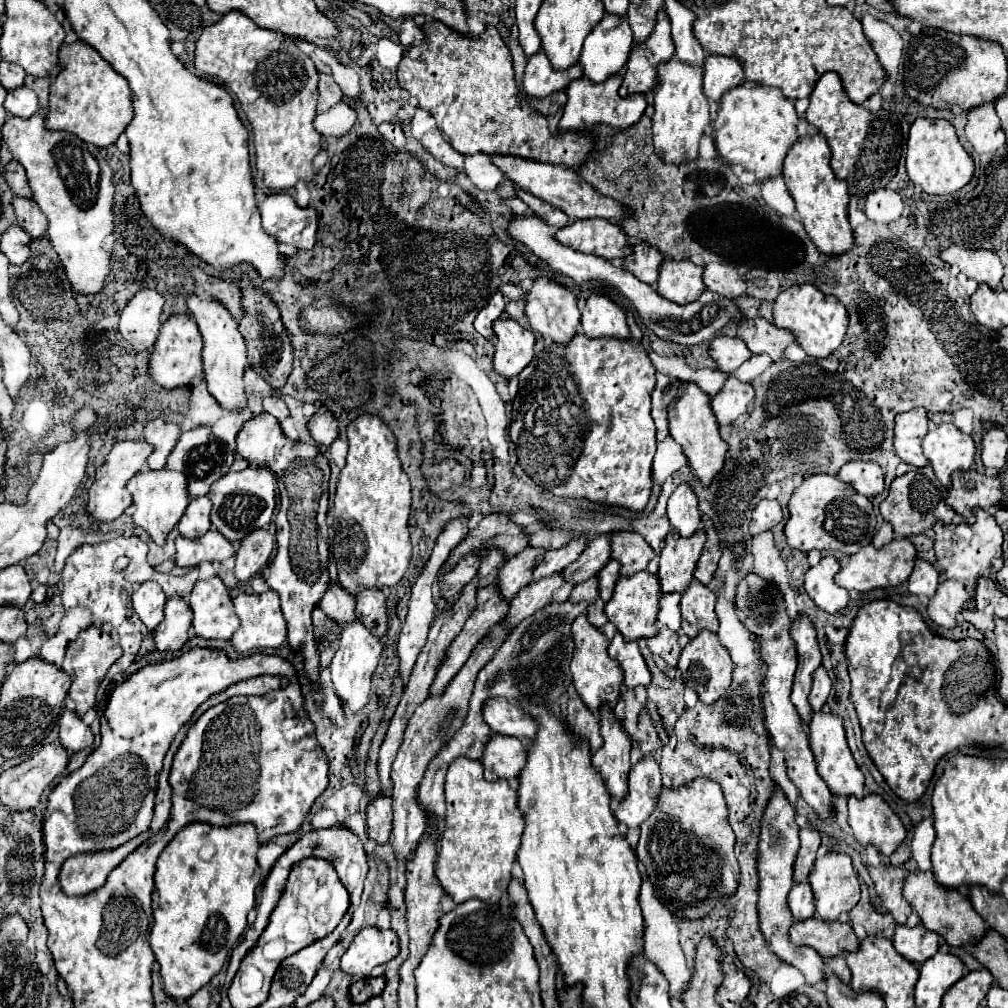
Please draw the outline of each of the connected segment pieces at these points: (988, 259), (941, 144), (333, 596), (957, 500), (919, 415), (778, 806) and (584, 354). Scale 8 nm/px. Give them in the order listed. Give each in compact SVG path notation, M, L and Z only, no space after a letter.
M950 247L940 255L946 263L956 265L966 277L978 281L978 283L988 283L992 289L1000 285L1000 279L1004 275L1000 257L994 251L986 249L964 249L964 247Z
M918 117L908 135L908 153L906 153L906 171L908 179L918 185L928 195L948 195L962 189L974 173L974 161L960 145L954 127L944 119L922 119Z
M328 583L328 589L324 591L324 597L318 605L326 615L330 615L338 623L352 621L354 615L354 597L338 583Z
M956 471L952 475L952 489L946 503L960 513L966 523L974 521L974 507L996 505L1004 495L1002 483L998 477L986 477L978 471Z
M924 407L900 413L896 417L896 437L894 449L896 455L912 467L926 467L928 461L922 455L922 439L928 433L928 413Z
M776 787L772 791L772 797L768 799L768 805L764 809L764 817L760 821L760 841L758 841L758 879L760 879L760 897L758 897L758 921L760 921L760 931L764 939L770 943L772 951L788 965L794 965L796 969L802 971L806 977L806 983L814 985L820 983L822 977L828 975L828 969L822 963L822 957L812 949L812 947L798 947L790 941L788 929L796 921L790 913L788 907L788 893L794 885L792 879L792 869L796 861L796 853L800 849L800 839L798 839L798 825L794 821L796 809L788 801L786 793Z
M576 335L570 345L554 345L546 343L540 357L532 359L532 363L518 375L520 379L520 389L518 395L512 401L512 423L510 423L510 439L516 445L516 455L518 463L524 469L524 473L538 483L542 489L556 497L574 497L574 499L588 499L592 503L602 503L602 505L612 505L612 507L624 507L632 511L642 511L648 503L650 489L652 489L652 479L650 479L650 469L652 469L652 459L656 453L656 429L654 421L650 417L650 393L654 389L654 377L656 369L648 359L648 353L642 345L626 341L586 341L586 335Z

